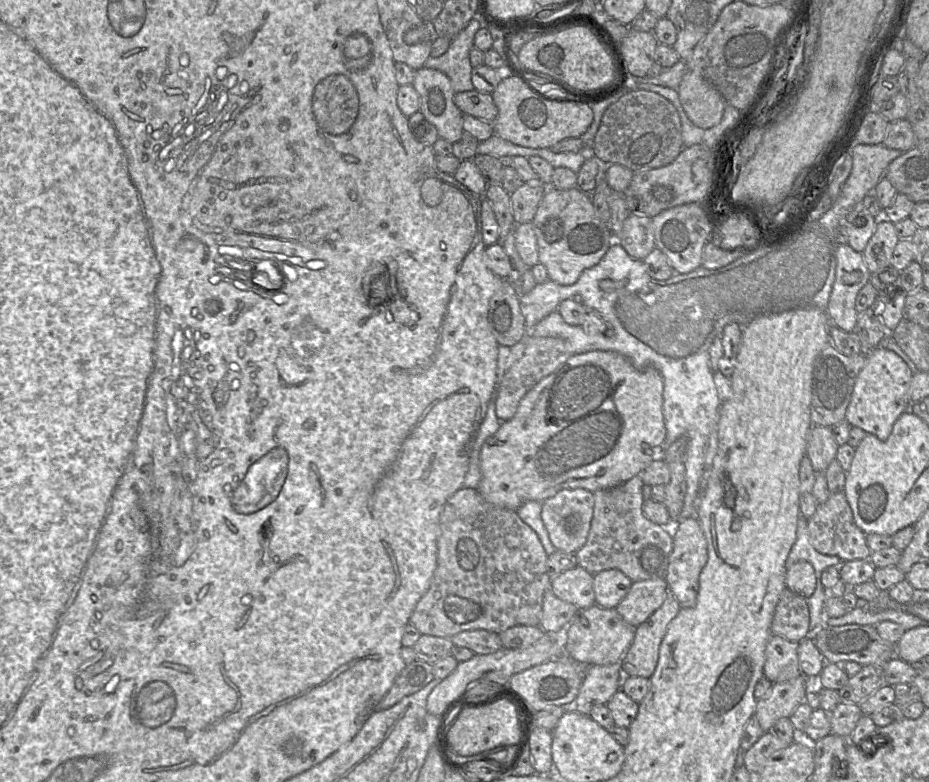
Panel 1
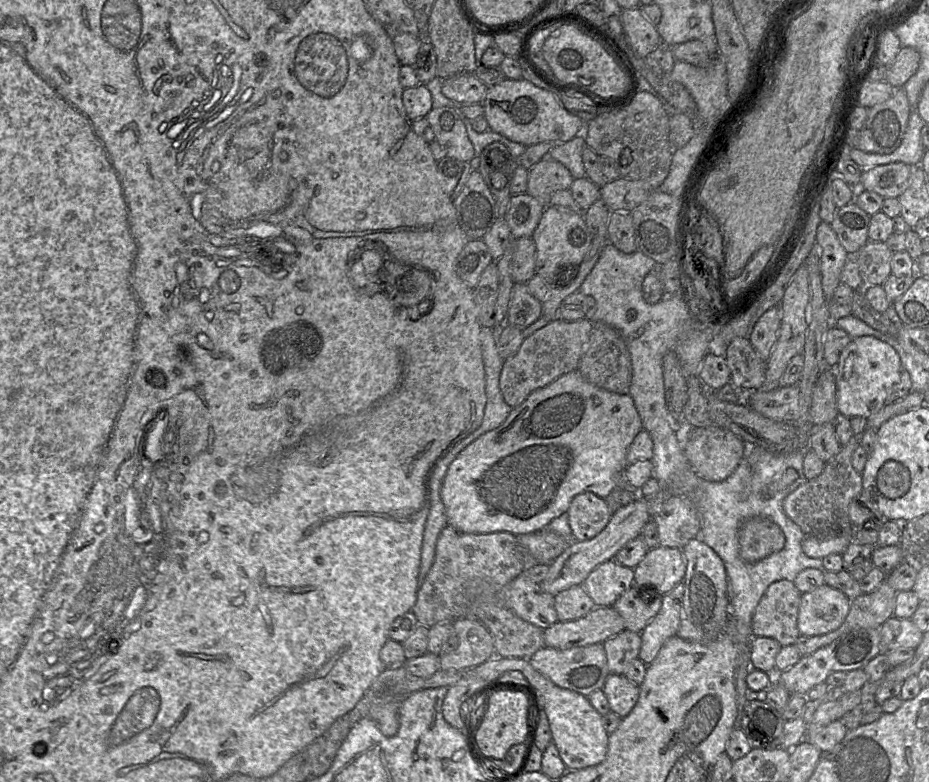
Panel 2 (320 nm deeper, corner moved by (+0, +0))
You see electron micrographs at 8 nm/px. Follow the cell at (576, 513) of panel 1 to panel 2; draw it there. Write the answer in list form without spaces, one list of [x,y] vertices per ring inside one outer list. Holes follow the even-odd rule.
[[[591,492],[575,496],[567,514],[573,538],[577,542],[596,537],[612,517],[606,501]]]

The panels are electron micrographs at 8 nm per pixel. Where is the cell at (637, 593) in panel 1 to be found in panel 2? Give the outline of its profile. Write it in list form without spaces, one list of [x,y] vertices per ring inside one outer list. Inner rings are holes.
[[[657,546],[649,549],[634,568],[634,585],[643,587],[641,592],[660,596],[682,583],[686,572],[686,560],[682,549]]]

